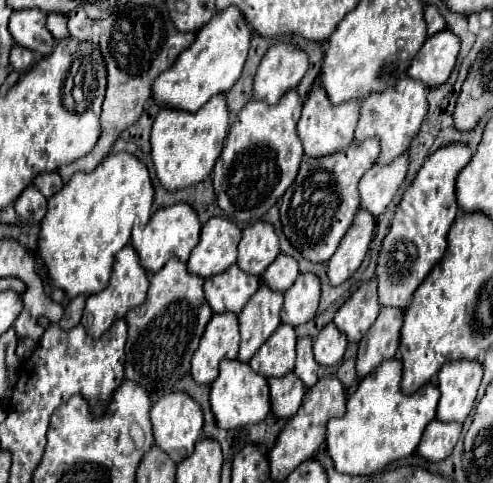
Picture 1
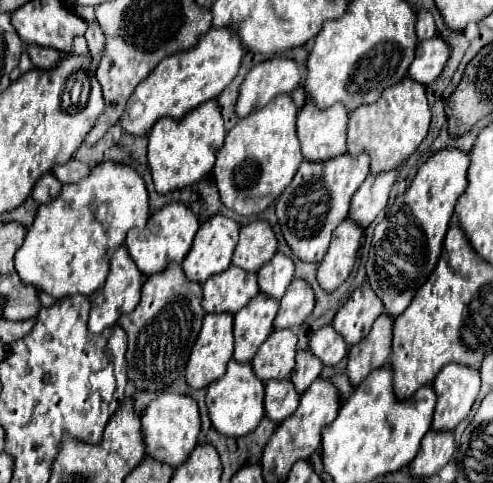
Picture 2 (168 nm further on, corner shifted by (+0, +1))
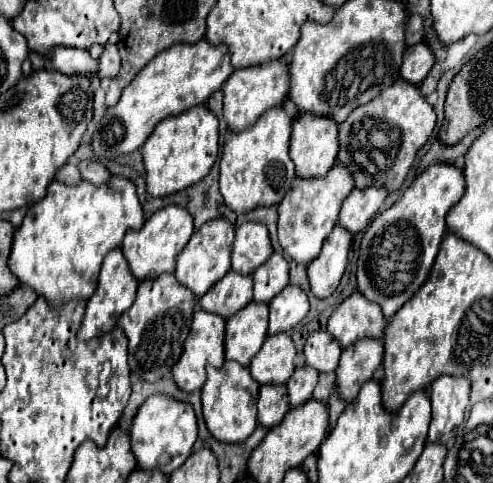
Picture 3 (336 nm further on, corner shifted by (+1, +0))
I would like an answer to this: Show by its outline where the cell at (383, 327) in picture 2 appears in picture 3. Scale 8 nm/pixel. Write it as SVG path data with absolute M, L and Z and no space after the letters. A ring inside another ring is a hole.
M364 338L342 350L336 368L336 392L340 400L352 402L356 398L360 386L368 382L382 364L382 352L382 342L374 338Z

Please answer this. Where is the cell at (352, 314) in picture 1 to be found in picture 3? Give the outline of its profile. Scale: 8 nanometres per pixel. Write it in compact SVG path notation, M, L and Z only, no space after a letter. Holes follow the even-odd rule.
M358 290L348 296L328 320L328 332L338 338L342 348L348 348L362 338L382 338L384 328L386 322L380 306L366 300Z

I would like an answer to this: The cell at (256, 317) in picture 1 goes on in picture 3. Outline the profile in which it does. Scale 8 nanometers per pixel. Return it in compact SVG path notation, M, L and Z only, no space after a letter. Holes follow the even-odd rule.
M250 302L226 320L226 340L224 356L226 360L236 360L248 366L252 356L262 348L268 330L268 306L260 302Z

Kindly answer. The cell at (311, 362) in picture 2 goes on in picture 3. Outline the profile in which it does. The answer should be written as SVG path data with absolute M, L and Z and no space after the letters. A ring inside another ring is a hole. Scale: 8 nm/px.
M310 366L296 368L296 372L292 374L292 378L286 384L290 406L300 406L300 404L308 402L316 382L318 382L318 372L316 370L312 370Z

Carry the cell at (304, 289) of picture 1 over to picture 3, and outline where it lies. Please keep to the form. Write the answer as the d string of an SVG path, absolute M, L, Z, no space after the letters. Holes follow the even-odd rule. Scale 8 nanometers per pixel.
M292 284L286 286L268 306L270 306L268 334L290 332L308 314L306 294Z

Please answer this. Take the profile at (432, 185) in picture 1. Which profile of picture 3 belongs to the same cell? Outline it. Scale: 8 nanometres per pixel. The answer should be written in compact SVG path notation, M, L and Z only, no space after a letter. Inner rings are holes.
M432 164L406 188L396 204L370 222L360 242L356 280L358 290L382 308L386 320L390 320L428 278L446 232L446 212L462 198L462 194L462 170L454 164Z

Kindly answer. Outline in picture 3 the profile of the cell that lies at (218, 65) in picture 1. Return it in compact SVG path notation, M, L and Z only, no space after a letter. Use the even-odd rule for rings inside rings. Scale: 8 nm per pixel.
M200 40L196 44L176 44L160 54L156 54L156 58L152 58L152 62L148 62L148 66L144 66L144 70L122 90L120 100L112 106L106 108L100 124L96 126L94 134L92 134L92 152L96 158L112 158L112 156L120 156L120 154L130 154L136 148L140 148L146 138L152 134L154 126L168 118L168 116L178 116L182 112L186 112L188 108L200 106L204 104L218 88L222 88L222 84L226 82L226 78L232 74L232 66L230 66L230 54L226 50L226 46L212 46L208 40Z

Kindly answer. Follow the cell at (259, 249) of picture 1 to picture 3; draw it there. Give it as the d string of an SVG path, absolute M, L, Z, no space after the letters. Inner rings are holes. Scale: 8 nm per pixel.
M246 222L236 228L232 244L232 270L238 274L252 274L272 254L268 228L260 222Z

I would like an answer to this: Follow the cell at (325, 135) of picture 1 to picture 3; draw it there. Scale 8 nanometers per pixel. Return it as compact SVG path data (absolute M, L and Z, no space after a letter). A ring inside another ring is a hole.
M300 114L294 120L290 136L290 156L296 164L296 176L300 178L324 176L336 164L336 154L338 154L338 124L332 118Z

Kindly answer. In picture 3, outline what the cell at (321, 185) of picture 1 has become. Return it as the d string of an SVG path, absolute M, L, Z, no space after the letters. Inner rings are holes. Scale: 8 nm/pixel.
M334 164L324 178L296 178L284 200L278 204L278 238L282 250L288 252L296 262L310 264L320 254L326 236L338 222L340 204L346 200L352 188L352 176L340 164Z

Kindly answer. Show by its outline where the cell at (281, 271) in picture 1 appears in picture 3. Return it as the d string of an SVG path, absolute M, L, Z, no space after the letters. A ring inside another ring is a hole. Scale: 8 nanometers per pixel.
M274 252L254 274L254 300L268 304L274 296L288 286L288 262L282 254Z

